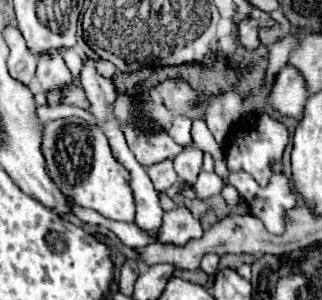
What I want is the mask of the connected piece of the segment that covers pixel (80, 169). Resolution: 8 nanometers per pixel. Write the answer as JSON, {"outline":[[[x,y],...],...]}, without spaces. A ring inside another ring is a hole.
{"outline":[[[76,116],[46,122],[42,152],[50,178],[54,178],[56,186],[64,194],[70,194],[78,206],[92,208],[110,220],[134,222],[136,210],[130,188],[130,172],[112,156],[108,138],[98,126],[90,126]]]}

